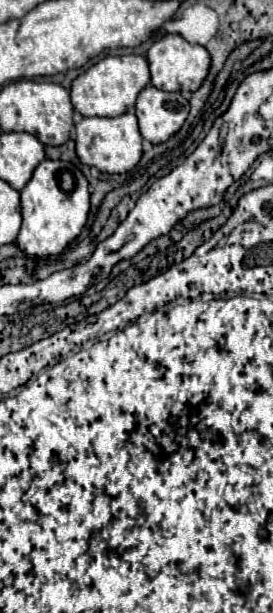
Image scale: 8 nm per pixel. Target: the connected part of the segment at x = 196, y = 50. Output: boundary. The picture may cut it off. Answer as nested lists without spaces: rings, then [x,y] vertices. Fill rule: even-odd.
[[[164,34],[162,38],[158,38],[148,54],[146,54],[148,66],[150,66],[150,80],[152,86],[156,86],[158,90],[166,90],[166,92],[194,92],[200,88],[202,80],[206,78],[206,72],[210,68],[210,54],[206,52],[204,46],[200,44],[190,44],[186,40],[182,40],[182,36],[178,34]]]

